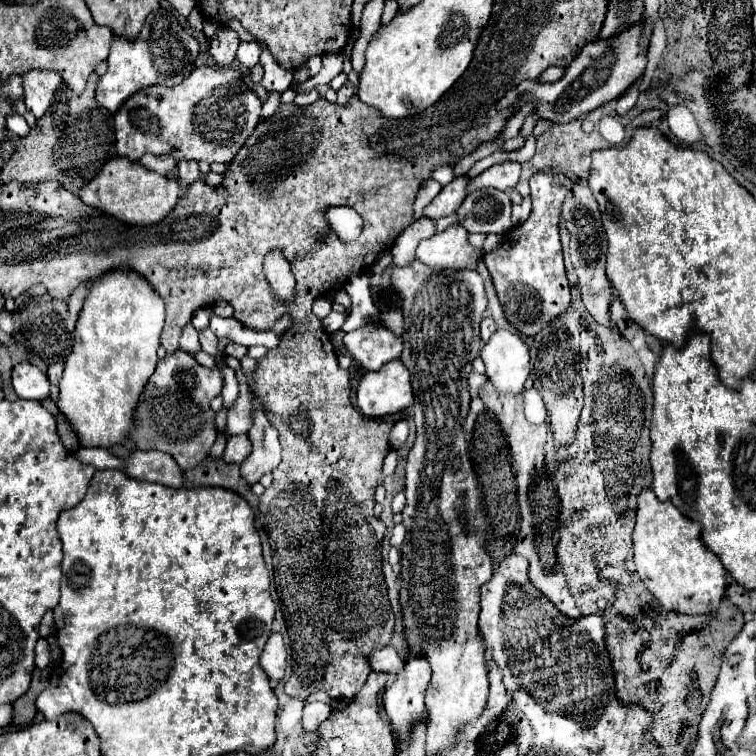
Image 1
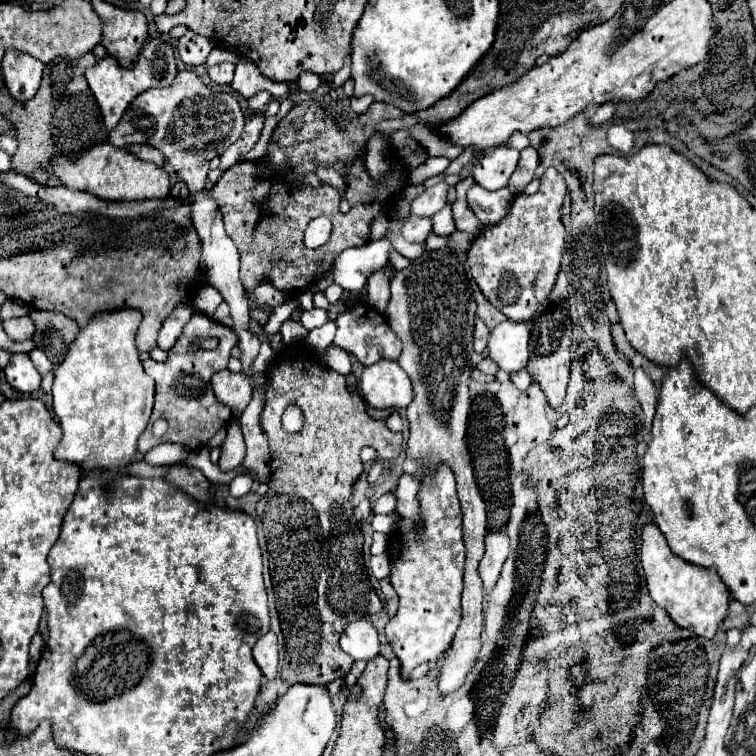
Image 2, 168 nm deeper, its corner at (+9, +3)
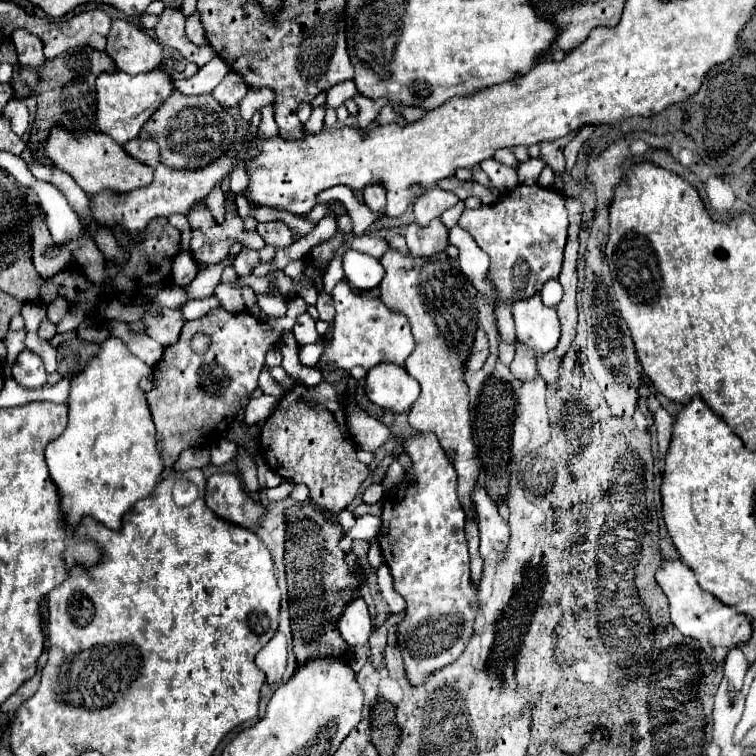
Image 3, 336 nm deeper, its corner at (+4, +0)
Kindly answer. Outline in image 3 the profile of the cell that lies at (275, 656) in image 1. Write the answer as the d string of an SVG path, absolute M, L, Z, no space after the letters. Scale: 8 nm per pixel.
M277 632L275 638L259 650L255 664L265 672L267 682L269 684L279 684L285 672L285 664L287 664L287 638L285 634Z

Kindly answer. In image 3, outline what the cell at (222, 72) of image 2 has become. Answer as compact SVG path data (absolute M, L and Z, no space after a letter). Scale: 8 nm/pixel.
M229 72L229 74L221 80L221 84L213 90L213 98L215 98L221 106L225 106L225 108L237 106L237 104L243 100L245 94L247 94L245 82L241 82L241 76L239 76L239 74L233 74L233 72Z

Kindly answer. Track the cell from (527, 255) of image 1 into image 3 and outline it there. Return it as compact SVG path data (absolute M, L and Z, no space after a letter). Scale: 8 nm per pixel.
M519 184L517 188L501 194L501 198L493 206L479 206L475 210L465 208L459 226L465 228L477 246L489 254L491 268L489 268L489 280L493 282L497 290L497 298L501 300L525 300L541 290L541 286L547 280L557 280L561 272L561 260L563 260L563 248L567 240L567 210L565 210L565 196L551 188L541 188L539 184L527 186Z

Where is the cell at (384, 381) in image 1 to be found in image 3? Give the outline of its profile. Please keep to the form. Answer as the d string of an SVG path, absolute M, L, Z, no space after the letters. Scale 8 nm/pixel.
M377 364L367 372L365 382L369 400L397 414L407 412L421 392L417 382L397 364Z

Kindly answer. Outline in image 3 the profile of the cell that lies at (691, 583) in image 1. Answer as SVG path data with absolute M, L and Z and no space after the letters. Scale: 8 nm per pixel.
M681 560L663 562L663 568L657 572L657 582L659 582L661 590L665 592L665 596L669 598L673 626L683 636L689 636L701 644L701 650L705 652L707 662L711 666L721 664L727 658L731 646L739 646L739 644L749 642L751 632L753 632L751 620L745 618L743 614L737 614L737 610L733 610L733 606L727 606L719 598L715 598L713 594L705 592L697 584L693 570L689 566L685 566Z

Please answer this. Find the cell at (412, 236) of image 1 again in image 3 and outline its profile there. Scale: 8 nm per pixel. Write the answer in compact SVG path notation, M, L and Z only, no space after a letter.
M437 218L431 222L431 226L421 228L417 224L407 226L407 248L411 256L427 258L437 252L443 252L449 246L449 230L447 226Z

